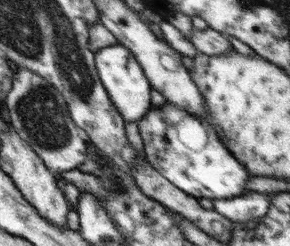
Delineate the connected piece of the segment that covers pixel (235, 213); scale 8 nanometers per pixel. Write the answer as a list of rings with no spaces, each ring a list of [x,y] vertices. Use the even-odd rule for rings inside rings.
[[[254,191],[239,197],[216,198],[211,201],[213,209],[222,216],[229,218],[233,223],[244,223],[264,216],[268,212],[271,196]]]

